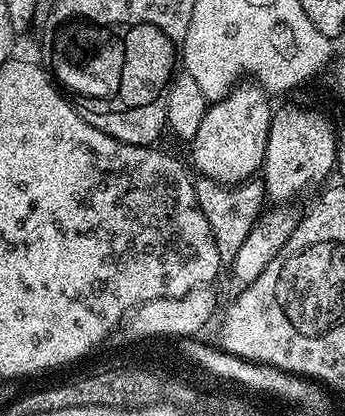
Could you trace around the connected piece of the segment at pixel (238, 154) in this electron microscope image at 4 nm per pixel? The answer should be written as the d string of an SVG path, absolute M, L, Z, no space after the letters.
M239 84L226 94L218 102L209 103L206 107L204 120L200 120L200 128L196 131L196 136L189 139L190 146L189 161L194 161L193 169L201 177L211 178L216 182L221 182L225 186L236 186L241 182L246 182L255 177L262 170L262 162L265 160L265 148L268 143L268 130L272 113L271 95L267 94L261 86L257 84Z

